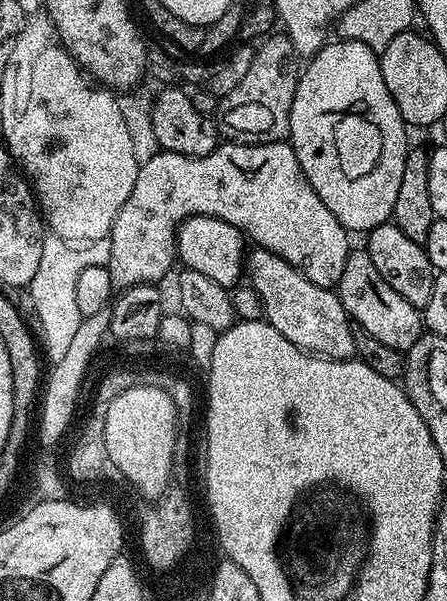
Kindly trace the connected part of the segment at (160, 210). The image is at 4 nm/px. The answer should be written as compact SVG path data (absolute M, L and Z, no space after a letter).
M224 141L215 147L213 152L209 152L200 158L186 158L177 152L169 152L160 149L159 154L155 154L152 158L143 158L139 171L137 172L137 184L133 184L133 192L129 192L129 200L125 200L125 204L121 208L121 212L117 212L117 220L113 220L113 228L110 232L111 255L107 261L107 271L111 273L111 279L115 285L115 290L122 292L130 288L130 286L145 286L148 284L158 283L158 278L163 278L171 270L171 265L176 265L177 255L175 252L175 236L179 233L179 225L185 220L189 220L193 216L213 216L217 220L225 220L225 224L233 224L233 228L237 228L243 233L244 239L255 241L254 245L260 250L268 250L277 256L281 256L281 260L285 260L289 264L293 264L293 268L297 268L309 280L313 280L313 284L318 286L326 286L328 288L338 287L341 280L341 274L345 272L345 262L350 256L353 249L353 243L349 239L349 231L337 220L337 216L333 216L333 212L329 212L329 208L325 208L325 204L321 204L321 196L317 196L317 192L313 192L313 184L309 184L309 180L305 176L305 172L301 172L301 164L297 160L297 156L293 152L290 141L266 142L265 144L245 144L244 142Z

